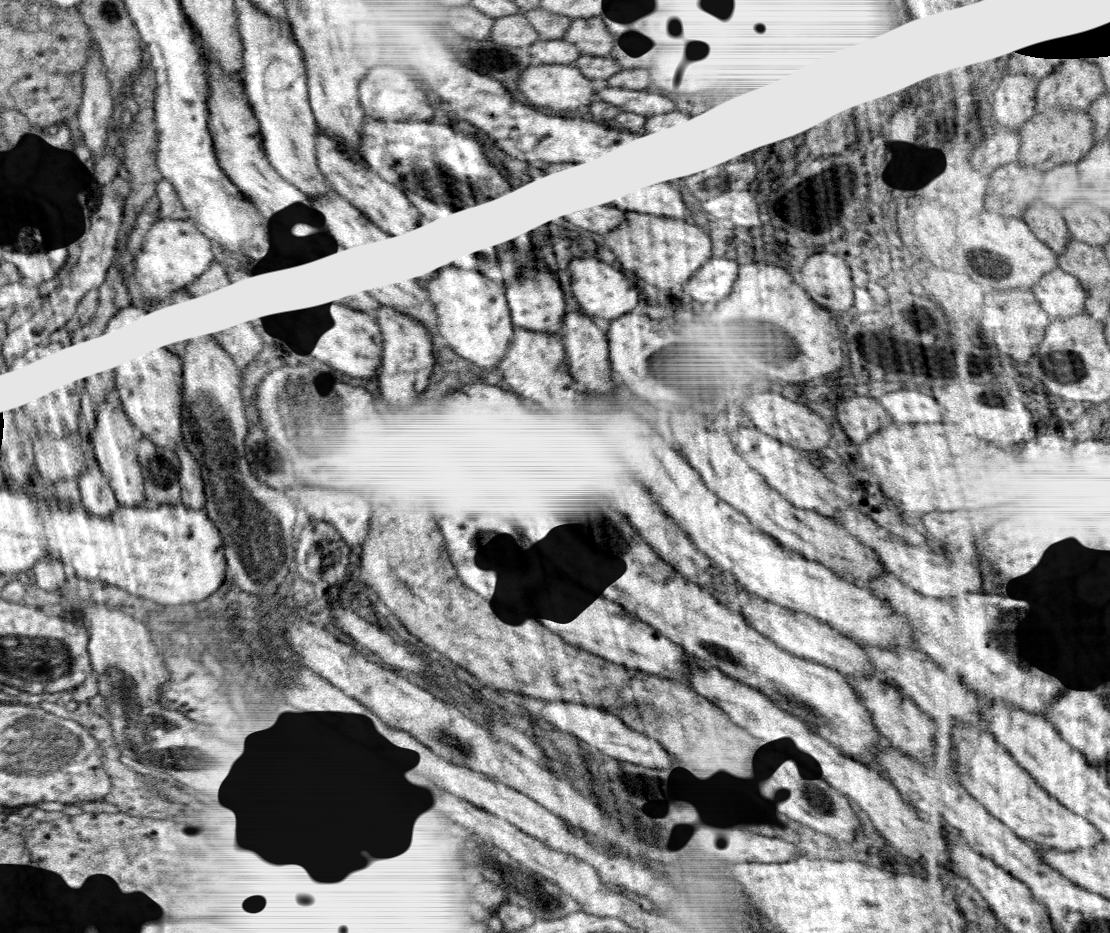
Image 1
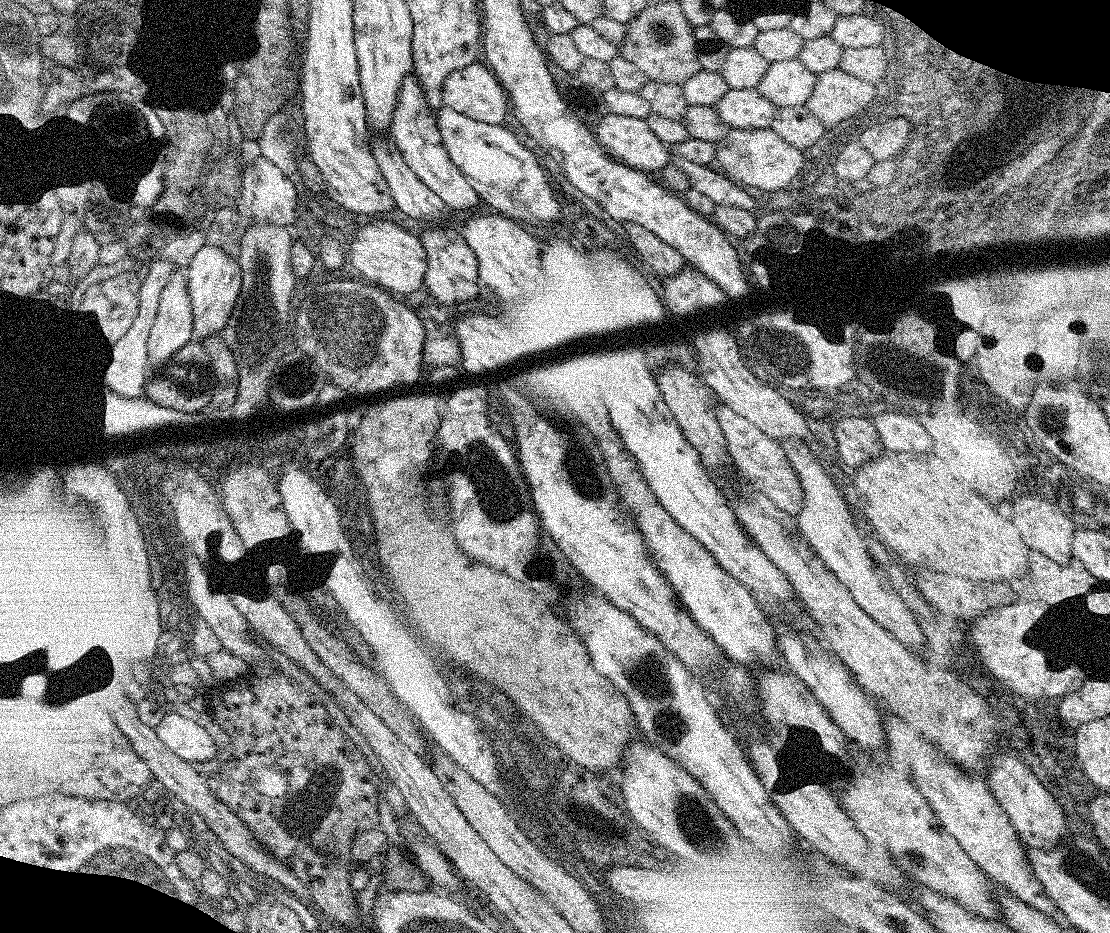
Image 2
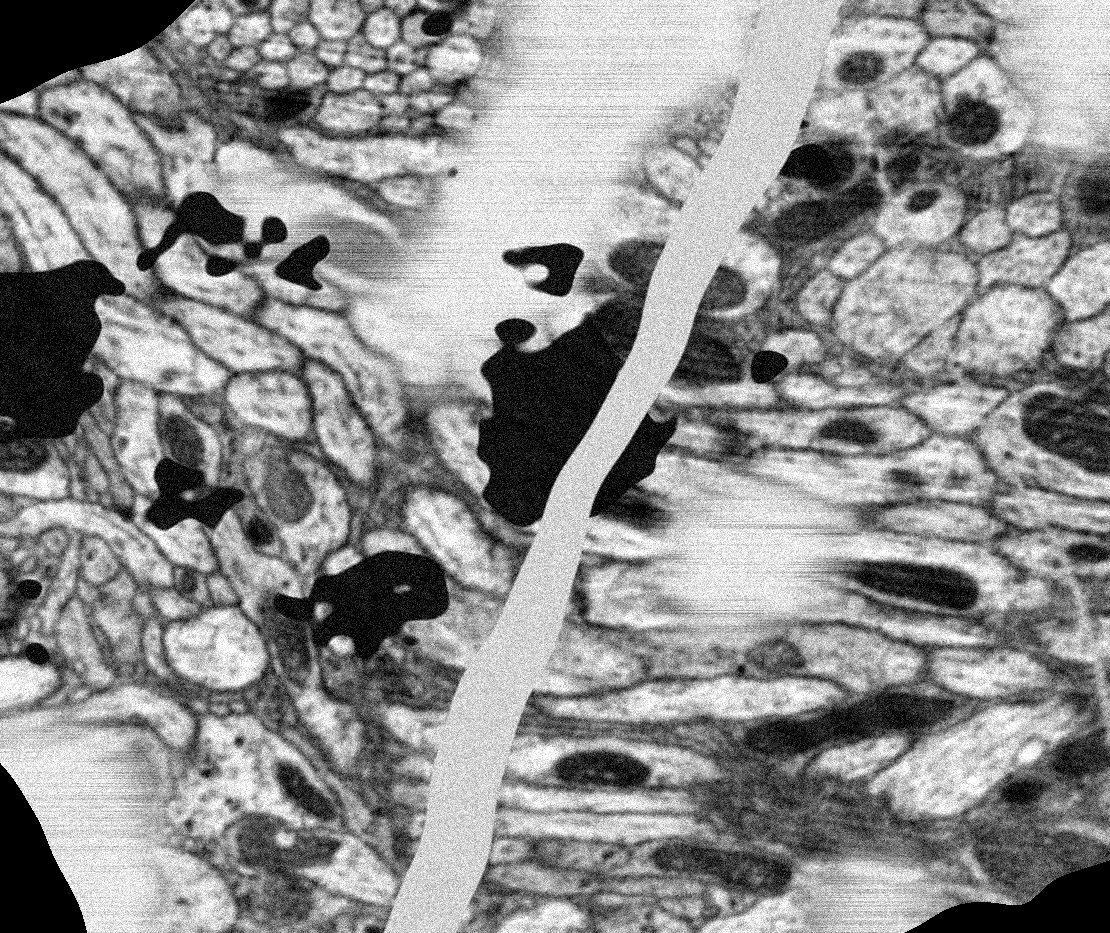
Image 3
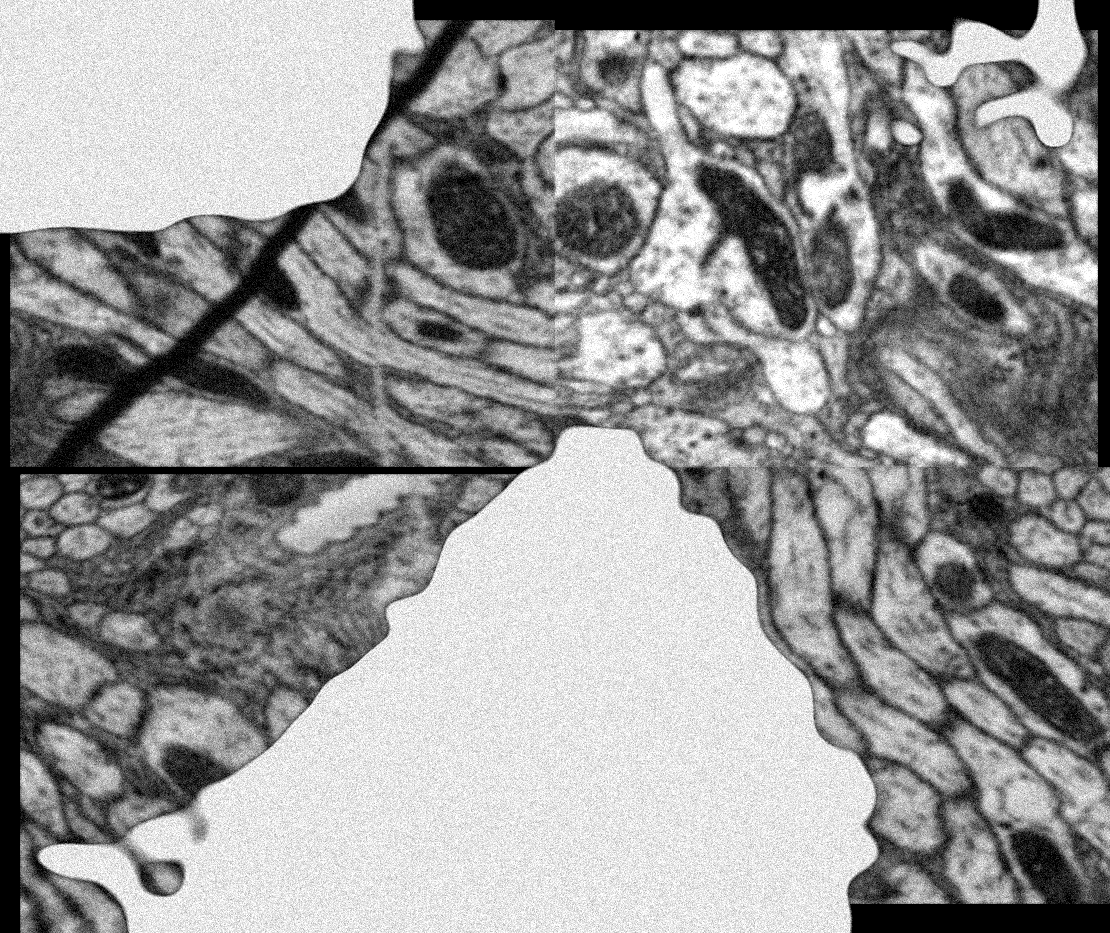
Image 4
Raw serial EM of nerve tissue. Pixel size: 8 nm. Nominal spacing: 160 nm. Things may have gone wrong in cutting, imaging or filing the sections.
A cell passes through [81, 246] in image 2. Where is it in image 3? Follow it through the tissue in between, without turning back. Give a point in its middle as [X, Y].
[76, 644]

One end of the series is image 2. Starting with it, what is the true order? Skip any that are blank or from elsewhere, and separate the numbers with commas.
2, 1, 3, 4

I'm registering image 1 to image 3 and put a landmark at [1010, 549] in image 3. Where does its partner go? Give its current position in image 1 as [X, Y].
[901, 725]

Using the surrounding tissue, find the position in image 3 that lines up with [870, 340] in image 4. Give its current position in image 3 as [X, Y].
[507, 847]

